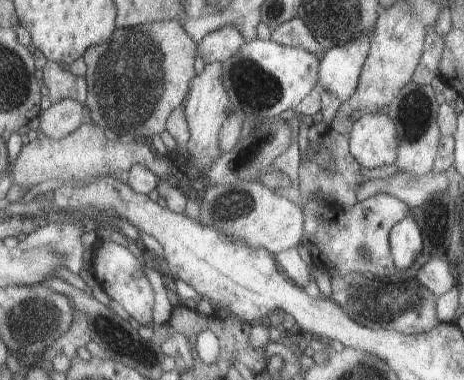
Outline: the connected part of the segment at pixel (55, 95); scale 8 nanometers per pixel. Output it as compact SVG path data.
M46 63L44 67L44 83L50 89L52 103L60 103L66 99L80 99L88 103L90 99L90 81L88 77L78 77L72 71L62 69L58 63Z

